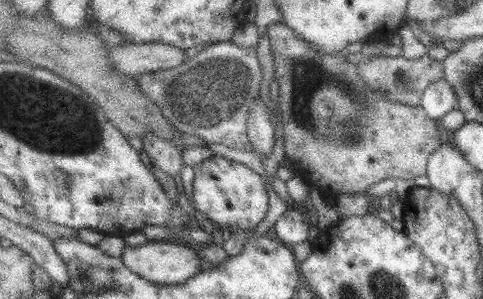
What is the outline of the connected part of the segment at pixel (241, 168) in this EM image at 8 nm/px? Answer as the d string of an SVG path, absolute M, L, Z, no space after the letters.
M220 155L198 163L194 170L196 178L192 201L196 209L206 213L215 225L243 229L249 234L256 234L263 228L271 210L270 191L266 187L266 179L258 171Z

